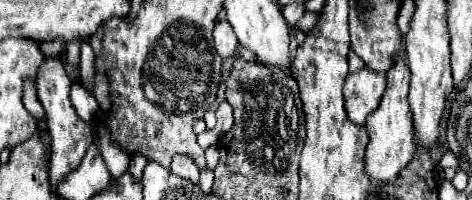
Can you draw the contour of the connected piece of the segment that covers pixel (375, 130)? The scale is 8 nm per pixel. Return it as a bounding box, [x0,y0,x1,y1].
[366,59,414,183]

